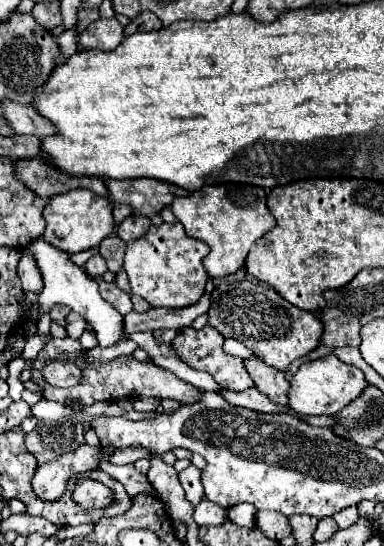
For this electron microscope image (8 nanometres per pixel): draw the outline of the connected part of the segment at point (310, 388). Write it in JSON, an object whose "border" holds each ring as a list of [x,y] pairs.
{"border":[[[329,354],[325,358],[319,358],[315,362],[303,364],[289,380],[289,408],[293,408],[297,414],[305,416],[321,416],[321,414],[339,414],[349,402],[359,398],[359,394],[365,390],[367,380],[363,372],[355,366],[349,366],[341,362],[337,356]]]}

